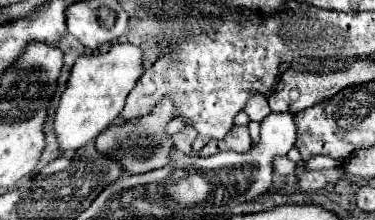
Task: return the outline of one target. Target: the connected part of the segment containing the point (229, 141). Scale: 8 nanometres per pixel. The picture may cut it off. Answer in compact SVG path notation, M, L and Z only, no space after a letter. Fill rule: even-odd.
M233 127L221 141L209 141L199 155L201 157L209 157L215 155L219 151L237 151L237 153L247 153L251 147L251 137L249 137L249 129L247 127Z

